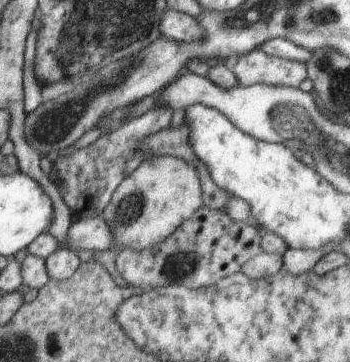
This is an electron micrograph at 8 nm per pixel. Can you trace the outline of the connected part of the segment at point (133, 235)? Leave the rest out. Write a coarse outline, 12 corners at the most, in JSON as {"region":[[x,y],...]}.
{"region":[[153,155],[101,217],[113,250],[169,237],[201,204],[195,166]]}

